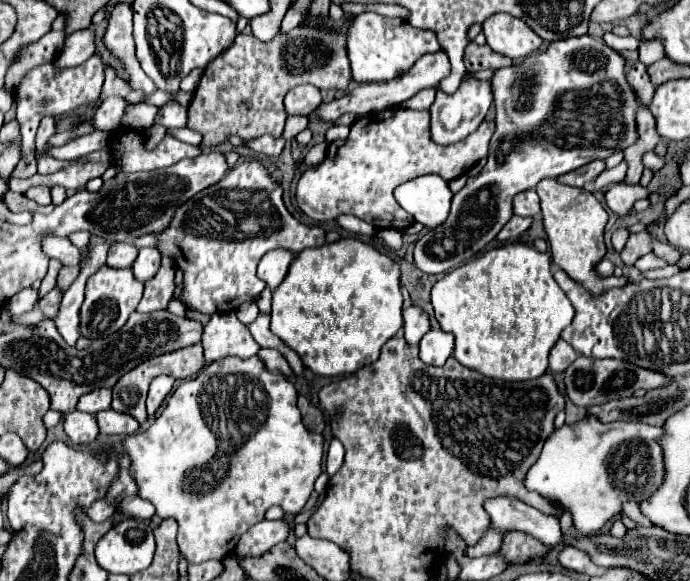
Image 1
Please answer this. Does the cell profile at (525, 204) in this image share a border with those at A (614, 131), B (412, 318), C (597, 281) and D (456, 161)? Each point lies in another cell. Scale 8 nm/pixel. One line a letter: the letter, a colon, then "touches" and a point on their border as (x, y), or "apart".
A: touches (515, 195)
B: apart
C: touches (539, 200)
D: apart

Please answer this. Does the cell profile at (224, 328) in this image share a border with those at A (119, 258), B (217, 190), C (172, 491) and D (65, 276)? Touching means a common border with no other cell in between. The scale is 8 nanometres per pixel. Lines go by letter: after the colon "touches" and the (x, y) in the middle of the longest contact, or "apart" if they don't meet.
A: apart
B: touches (222, 311)
C: touches (229, 356)
D: apart

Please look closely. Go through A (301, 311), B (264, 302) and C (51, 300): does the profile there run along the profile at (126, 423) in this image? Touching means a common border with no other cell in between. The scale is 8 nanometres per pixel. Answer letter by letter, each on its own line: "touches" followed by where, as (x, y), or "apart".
A: apart
B: apart
C: apart

